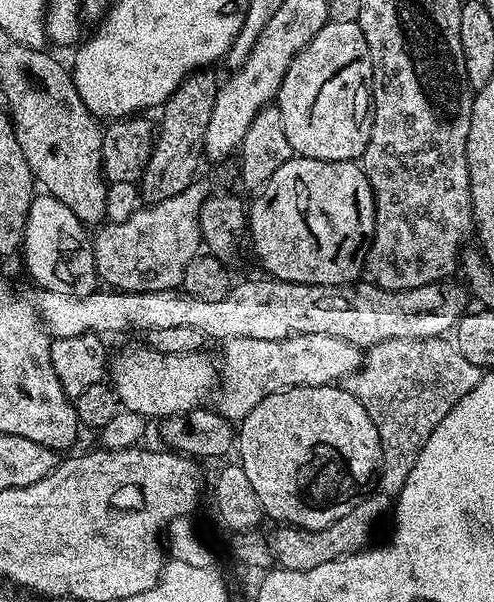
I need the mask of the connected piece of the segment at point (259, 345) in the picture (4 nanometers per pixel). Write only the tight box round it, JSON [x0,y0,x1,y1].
[217,334,364,424]

